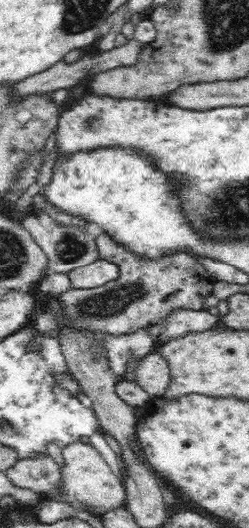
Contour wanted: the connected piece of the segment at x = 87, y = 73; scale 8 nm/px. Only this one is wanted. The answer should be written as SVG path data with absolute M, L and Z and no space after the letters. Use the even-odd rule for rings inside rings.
M132 39L126 43L126 45L119 48L82 55L82 57L76 59L74 63L68 63L68 61L64 61L62 58L60 61L52 64L48 69L41 70L19 81L16 90L18 90L18 92L26 92L27 94L28 92L43 92L44 90L72 89L78 87L78 85L86 86L96 75L102 75L102 73L108 73L108 71L112 71L112 69L118 69L118 67L127 66L135 62L140 45L140 42Z

